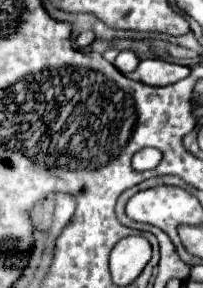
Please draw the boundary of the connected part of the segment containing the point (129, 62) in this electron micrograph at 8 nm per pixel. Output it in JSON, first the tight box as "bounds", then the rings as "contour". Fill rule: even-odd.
{"bounds":[114,50,140,74],"contour":[[[122,50],[122,52],[118,54],[114,66],[116,66],[118,70],[122,70],[124,74],[130,74],[130,72],[136,70],[138,62],[140,62],[140,60],[138,60],[138,56],[136,56],[132,50]]]}

